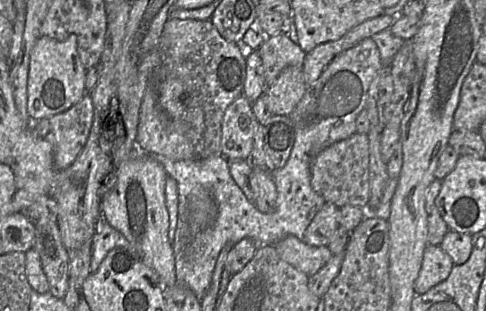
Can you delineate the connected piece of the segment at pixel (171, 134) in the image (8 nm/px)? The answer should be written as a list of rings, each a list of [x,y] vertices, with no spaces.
[[[168,19],[160,37],[160,48],[161,64],[147,81],[136,142],[150,154],[172,159],[204,159],[219,155],[223,115],[226,108],[242,94],[246,57],[238,44],[224,39],[210,20]]]

